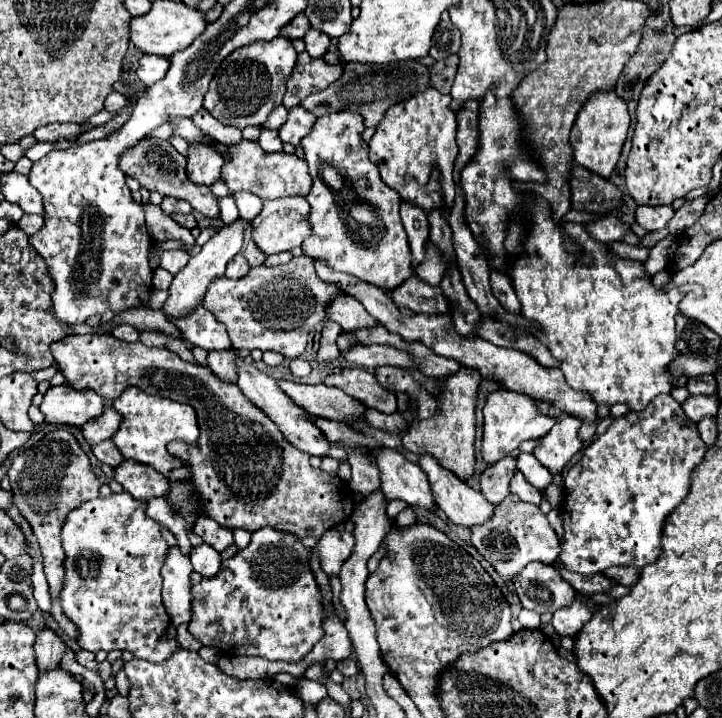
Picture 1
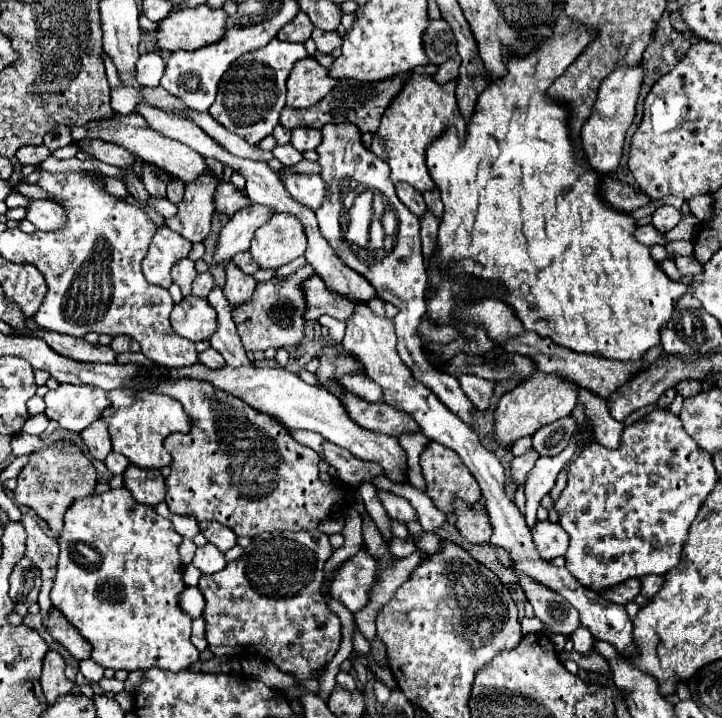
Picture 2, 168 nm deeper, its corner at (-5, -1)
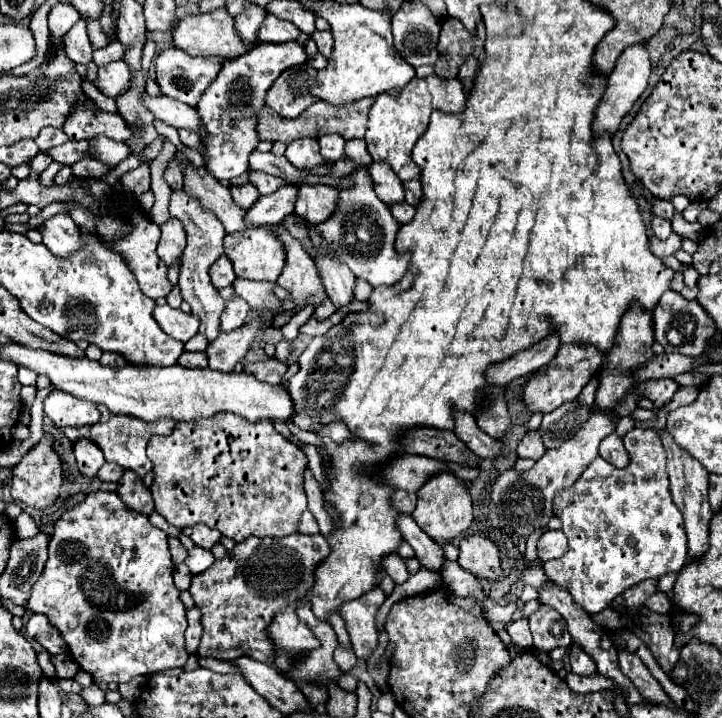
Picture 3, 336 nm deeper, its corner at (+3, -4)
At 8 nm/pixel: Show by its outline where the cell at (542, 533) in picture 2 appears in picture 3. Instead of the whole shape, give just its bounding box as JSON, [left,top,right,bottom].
[539,530,567,562]

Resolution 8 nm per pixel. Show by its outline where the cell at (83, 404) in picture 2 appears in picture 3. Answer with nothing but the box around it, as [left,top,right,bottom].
[45,390,99,426]

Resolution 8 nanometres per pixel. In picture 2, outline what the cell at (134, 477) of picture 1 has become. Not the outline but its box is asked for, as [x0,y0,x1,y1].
[123,465,167,507]

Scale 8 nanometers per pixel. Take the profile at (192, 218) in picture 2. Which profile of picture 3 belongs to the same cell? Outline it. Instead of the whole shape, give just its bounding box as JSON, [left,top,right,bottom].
[157,220,185,266]

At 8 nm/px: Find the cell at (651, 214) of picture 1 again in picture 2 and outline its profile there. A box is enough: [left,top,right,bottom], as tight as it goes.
[653,205,681,233]

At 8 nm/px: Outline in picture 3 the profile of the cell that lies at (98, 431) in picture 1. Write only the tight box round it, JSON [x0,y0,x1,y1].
[73,440,105,478]

